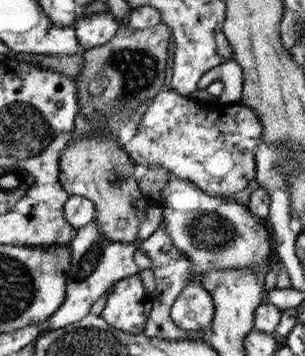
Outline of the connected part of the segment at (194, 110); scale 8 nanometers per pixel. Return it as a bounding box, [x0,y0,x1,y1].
[124,85,263,195]

